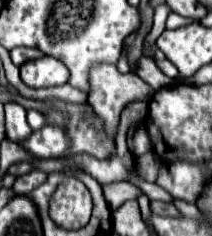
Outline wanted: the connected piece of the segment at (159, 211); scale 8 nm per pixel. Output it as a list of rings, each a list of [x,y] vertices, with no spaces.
[[[150,201],[150,209],[156,215],[168,215],[168,217],[180,217],[180,211],[172,203],[162,203],[162,201]]]

